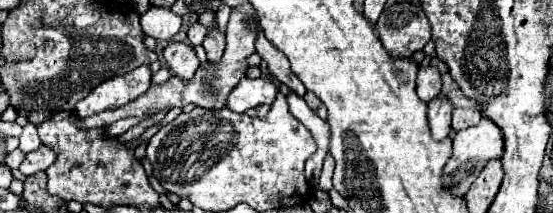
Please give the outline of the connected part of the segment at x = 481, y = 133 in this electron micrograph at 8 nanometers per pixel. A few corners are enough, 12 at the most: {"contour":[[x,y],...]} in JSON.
{"contour":[[487,117],[459,131],[443,183],[465,195],[491,159],[503,133]]}

